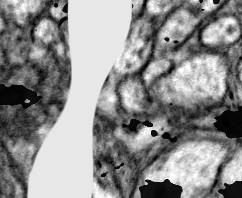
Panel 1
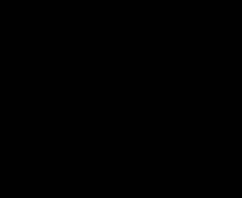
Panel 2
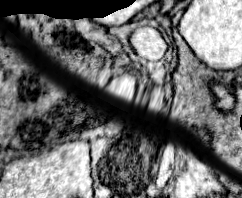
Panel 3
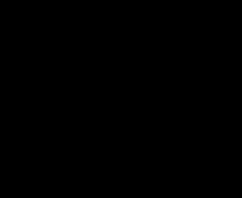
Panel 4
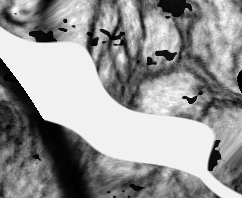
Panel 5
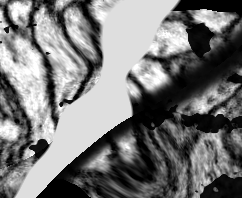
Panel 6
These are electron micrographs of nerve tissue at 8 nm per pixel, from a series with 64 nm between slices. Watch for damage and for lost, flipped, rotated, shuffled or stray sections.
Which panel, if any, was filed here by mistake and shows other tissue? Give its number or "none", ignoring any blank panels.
3

